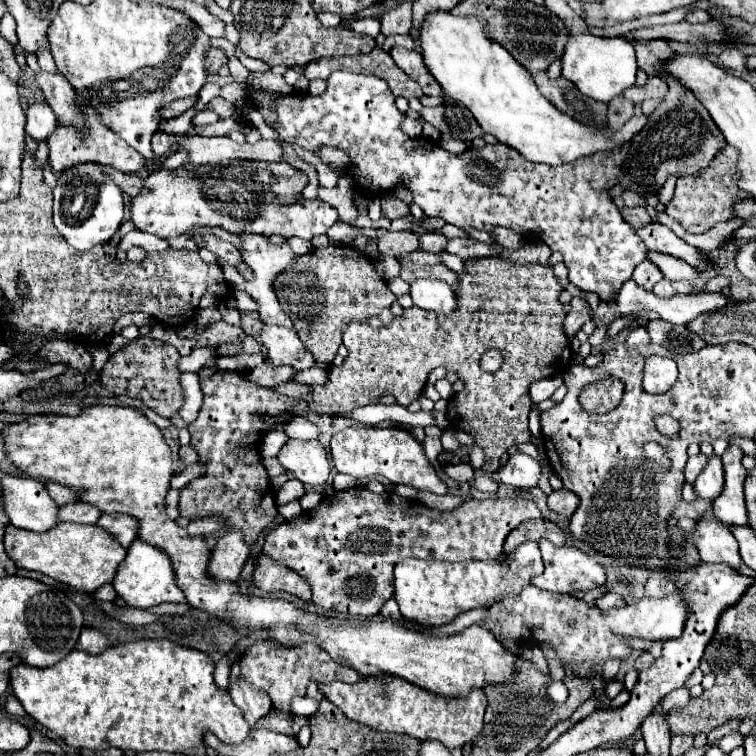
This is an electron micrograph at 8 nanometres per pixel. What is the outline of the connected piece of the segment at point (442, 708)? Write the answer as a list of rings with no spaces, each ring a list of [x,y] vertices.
[[[370,676],[356,684],[334,680],[330,684],[318,684],[318,688],[352,722],[374,728],[378,732],[394,732],[408,734],[420,740],[436,740],[442,742],[448,750],[472,744],[484,728],[486,696],[484,690],[478,688],[472,690],[466,700],[446,700],[434,696],[398,676]]]

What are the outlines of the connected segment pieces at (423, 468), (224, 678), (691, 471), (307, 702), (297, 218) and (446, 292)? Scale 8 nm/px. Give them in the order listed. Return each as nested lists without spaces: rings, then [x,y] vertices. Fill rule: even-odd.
[[[346,428],[334,434],[330,442],[330,454],[334,468],[340,474],[348,474],[352,478],[364,478],[370,474],[382,474],[392,484],[406,484],[416,490],[428,490],[434,494],[446,494],[448,486],[438,478],[436,470],[428,462],[424,448],[416,438],[402,428]]]
[[[230,652],[226,654],[220,662],[216,662],[216,672],[214,672],[214,682],[218,684],[218,688],[228,690],[228,676],[230,676],[230,664],[232,660],[236,660],[236,654]]]
[[[698,454],[698,456],[690,456],[688,458],[688,464],[684,468],[684,476],[686,476],[686,482],[694,484],[696,476],[702,472],[702,468],[706,468],[706,456],[704,454]]]
[[[294,698],[292,704],[292,714],[296,716],[314,716],[318,712],[318,702],[312,698]]]
[[[232,160],[230,164],[210,166],[210,174],[194,168],[194,180],[188,176],[188,168],[178,170],[154,170],[146,180],[140,196],[132,198],[130,220],[140,232],[150,232],[158,238],[174,238],[188,228],[220,226],[228,232],[254,232],[254,234],[282,234],[284,238],[304,238],[326,234],[326,230],[338,222],[338,212],[322,200],[302,200],[302,204],[278,206],[270,186],[274,176],[270,170],[258,168],[250,160]]]
[[[418,278],[416,282],[412,282],[410,296],[414,300],[414,306],[430,312],[450,314],[456,308],[454,292],[446,282],[436,278]]]

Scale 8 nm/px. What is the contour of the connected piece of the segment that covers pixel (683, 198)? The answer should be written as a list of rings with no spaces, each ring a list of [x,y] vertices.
[[[726,146],[722,152],[716,154],[716,158],[710,162],[706,170],[694,176],[678,178],[674,198],[666,204],[666,214],[672,216],[676,222],[680,222],[680,226],[692,234],[704,234],[714,224],[734,218],[734,204],[752,198],[746,196],[746,192],[742,192],[736,186],[736,160],[738,160],[738,150]]]

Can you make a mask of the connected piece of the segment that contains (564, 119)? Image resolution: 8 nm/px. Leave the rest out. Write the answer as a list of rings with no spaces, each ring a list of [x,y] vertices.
[[[444,10],[430,12],[422,20],[418,36],[424,64],[442,86],[444,96],[464,104],[486,134],[494,134],[498,142],[516,148],[530,162],[558,166],[600,150],[612,150],[632,140],[648,122],[648,116],[634,116],[622,130],[610,130],[572,120],[542,96],[534,80],[530,80],[530,72],[508,50],[486,36],[482,18],[454,16]]]

